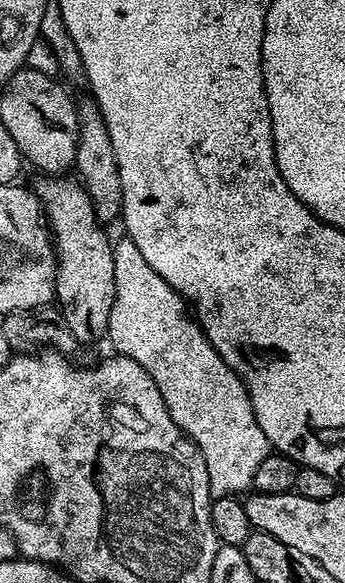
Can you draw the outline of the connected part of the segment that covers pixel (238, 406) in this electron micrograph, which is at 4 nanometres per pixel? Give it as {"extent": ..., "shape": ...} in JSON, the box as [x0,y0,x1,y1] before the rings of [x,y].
{"extent":[107,238,271,497],"shape":[[[121,238],[121,241],[118,239],[113,246],[113,257],[115,258],[115,306],[111,306],[111,322],[107,333],[108,343],[113,343],[112,351],[139,362],[139,366],[143,366],[143,370],[147,370],[147,374],[151,374],[155,386],[159,386],[159,394],[163,394],[163,402],[167,406],[171,418],[181,428],[182,432],[197,445],[198,450],[201,452],[203,462],[207,466],[210,497],[236,497],[238,494],[248,493],[253,488],[255,470],[259,470],[259,465],[262,464],[263,458],[271,455],[271,449],[267,434],[263,434],[259,422],[255,422],[255,410],[251,406],[251,398],[245,388],[245,384],[237,377],[235,370],[231,370],[227,366],[227,362],[223,362],[223,358],[219,358],[215,346],[211,346],[211,342],[203,334],[201,325],[191,315],[191,308],[185,297],[180,296],[171,286],[167,286],[167,282],[163,282],[163,278],[159,278],[159,274],[155,274],[155,270],[151,270],[151,266],[143,259],[143,254],[139,254],[135,242],[131,242],[128,238]]]}

